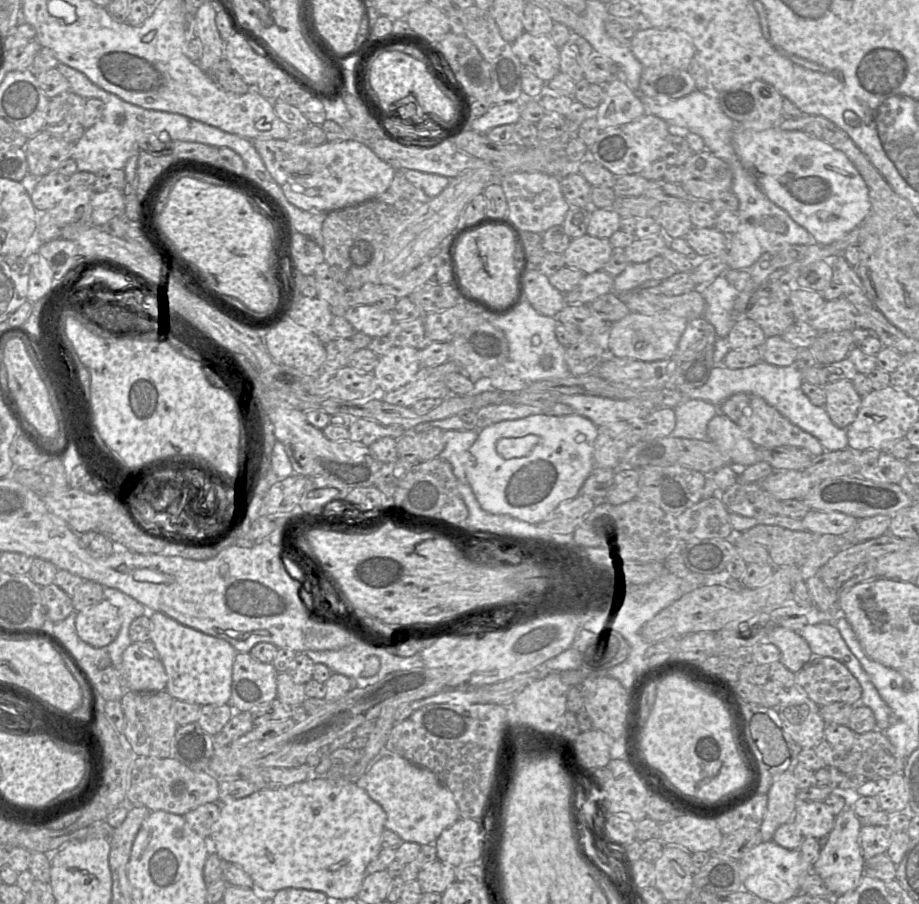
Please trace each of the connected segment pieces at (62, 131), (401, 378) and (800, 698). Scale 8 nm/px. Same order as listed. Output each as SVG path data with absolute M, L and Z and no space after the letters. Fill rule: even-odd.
M71 91L50 98L43 131L69 143L76 143L85 132L82 125L85 102L85 98Z
M393 346L380 356L373 371L379 391L390 392L405 385L420 369L420 350Z
M799 685L786 689L777 710L787 732L802 748L813 748L824 739L826 723L820 707Z

